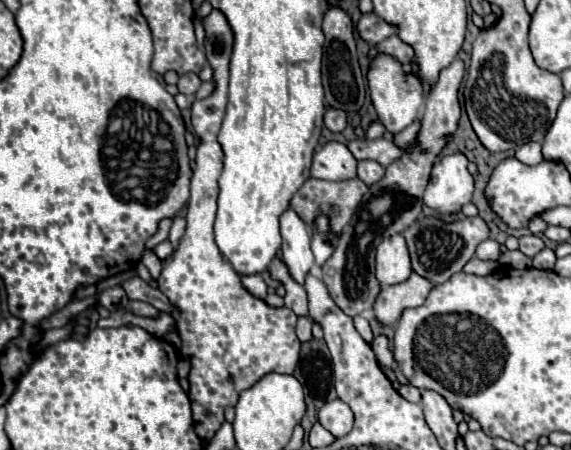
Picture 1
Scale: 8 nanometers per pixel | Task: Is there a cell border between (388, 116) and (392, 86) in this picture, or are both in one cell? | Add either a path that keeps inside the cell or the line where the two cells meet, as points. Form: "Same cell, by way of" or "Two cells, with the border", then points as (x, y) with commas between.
Same cell, by way of (390, 102)

